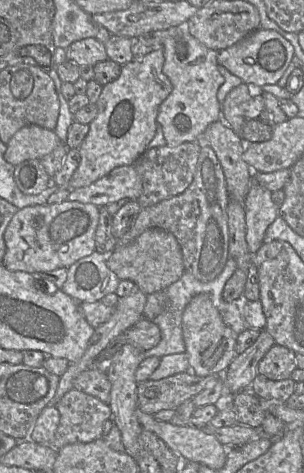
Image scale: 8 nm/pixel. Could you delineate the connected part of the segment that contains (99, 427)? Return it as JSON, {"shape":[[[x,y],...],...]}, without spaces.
{"shape":[[[72,389],[55,402],[60,422],[48,447],[59,450],[69,444],[89,443],[104,437],[104,423],[112,417],[108,404]]]}

